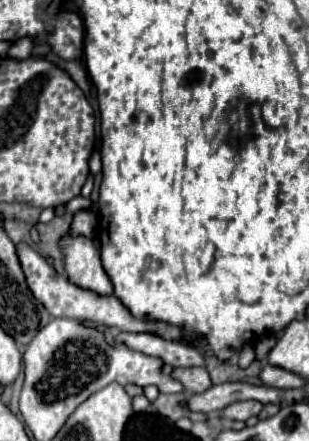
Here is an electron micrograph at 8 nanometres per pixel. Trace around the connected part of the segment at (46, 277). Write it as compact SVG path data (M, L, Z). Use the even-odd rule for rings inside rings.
M16 243L16 255L20 259L20 265L24 269L24 275L26 275L26 283L32 291L32 295L48 309L48 313L52 317L68 317L68 319L90 319L90 321L96 321L96 323L102 323L106 327L118 327L120 331L146 331L146 333L158 333L162 339L168 339L168 341L182 341L182 331L176 329L176 327L170 327L170 325L164 325L164 323L150 323L150 321L144 321L144 319L136 319L128 313L128 309L114 297L100 297L92 291L86 291L86 289L80 289L76 285L72 285L66 275L58 275L48 263L46 259L34 251L30 245L26 243Z

